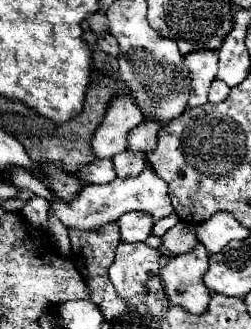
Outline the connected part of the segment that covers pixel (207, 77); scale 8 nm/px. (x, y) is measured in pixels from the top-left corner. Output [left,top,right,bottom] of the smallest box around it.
[185,52,217,106]

